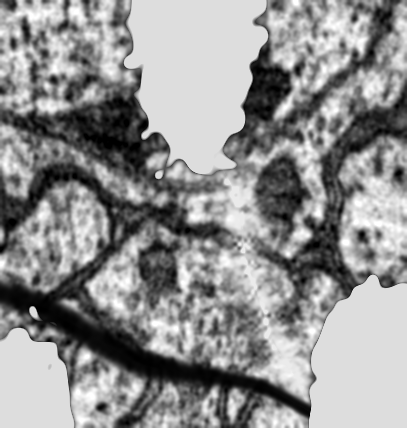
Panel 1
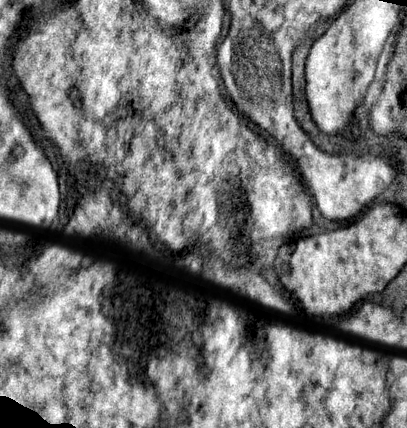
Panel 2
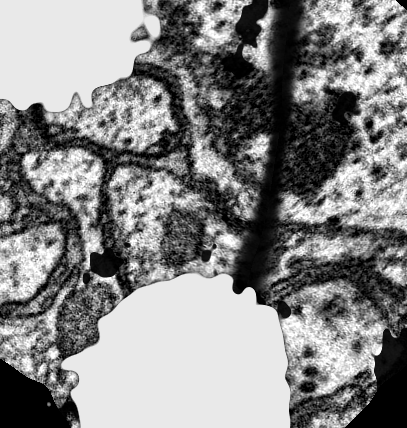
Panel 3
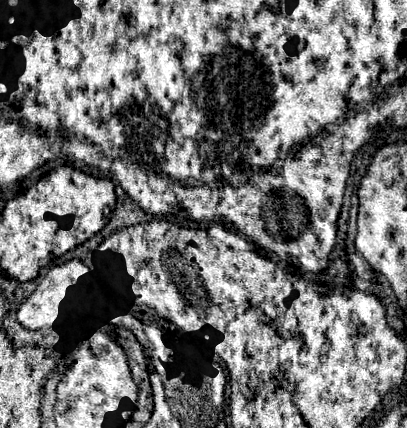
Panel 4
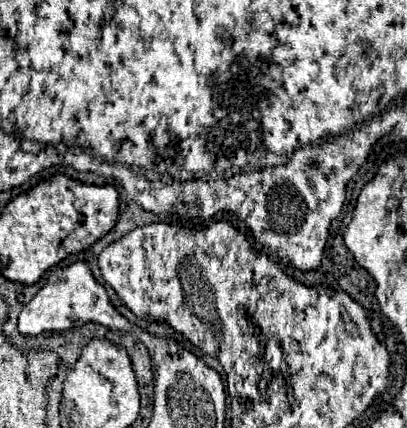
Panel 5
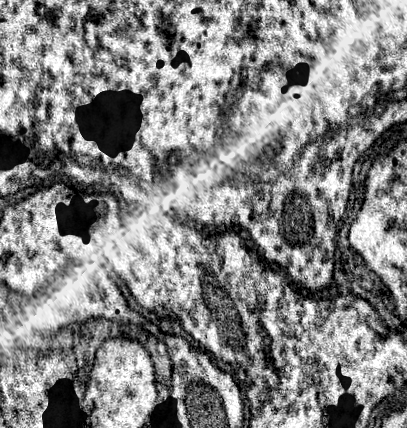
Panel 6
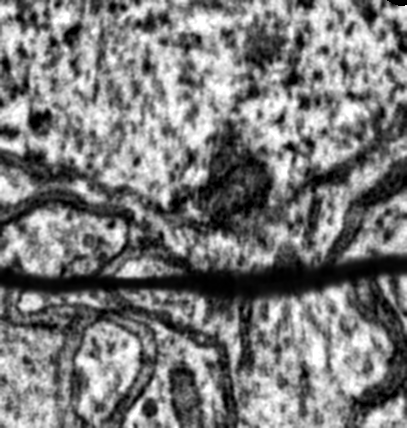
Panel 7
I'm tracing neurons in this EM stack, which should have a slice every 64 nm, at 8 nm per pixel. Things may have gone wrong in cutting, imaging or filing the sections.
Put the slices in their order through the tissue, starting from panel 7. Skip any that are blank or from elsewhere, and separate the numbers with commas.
7, 6, 5, 4, 3, 2, 1

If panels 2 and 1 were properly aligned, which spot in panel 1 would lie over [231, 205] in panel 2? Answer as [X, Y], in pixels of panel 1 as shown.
[162, 276]

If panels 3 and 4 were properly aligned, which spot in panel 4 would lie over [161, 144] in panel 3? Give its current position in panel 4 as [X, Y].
[107, 204]

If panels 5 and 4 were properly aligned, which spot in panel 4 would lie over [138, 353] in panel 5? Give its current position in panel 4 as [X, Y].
[137, 350]

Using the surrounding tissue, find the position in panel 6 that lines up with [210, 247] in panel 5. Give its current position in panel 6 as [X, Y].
[224, 249]

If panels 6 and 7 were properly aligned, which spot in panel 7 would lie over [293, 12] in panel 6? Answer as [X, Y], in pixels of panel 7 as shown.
[304, 24]

